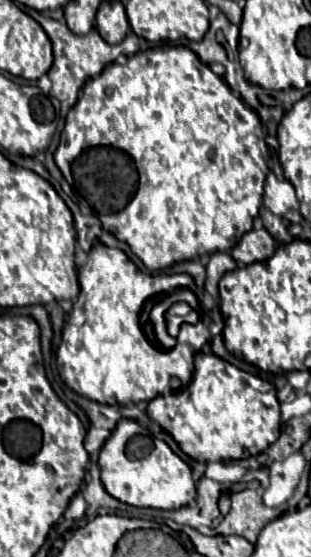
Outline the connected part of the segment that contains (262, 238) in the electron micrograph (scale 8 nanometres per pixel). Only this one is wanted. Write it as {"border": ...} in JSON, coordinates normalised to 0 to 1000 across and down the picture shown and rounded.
{"border":[[[814,411],[781,422],[781,429],[749,443],[749,465],[762,472],[801,476],[820,469],[852,469],[884,451],[884,429],[852,411]]]}

